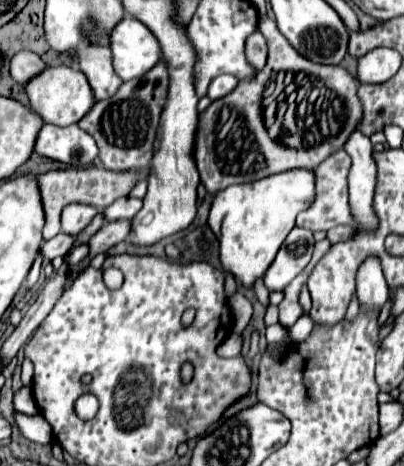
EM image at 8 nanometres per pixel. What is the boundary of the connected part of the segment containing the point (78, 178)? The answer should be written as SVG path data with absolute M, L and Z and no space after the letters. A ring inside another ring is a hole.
M90 167L90 169L66 169L66 171L48 171L44 175L36 177L36 185L42 199L42 209L46 217L46 225L42 229L44 239L52 239L60 233L60 211L70 203L84 203L92 205L96 209L106 209L110 203L114 203L120 197L126 197L128 191L146 177L146 169L134 177L134 173L110 173L108 169Z

